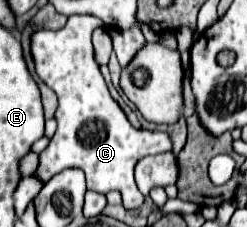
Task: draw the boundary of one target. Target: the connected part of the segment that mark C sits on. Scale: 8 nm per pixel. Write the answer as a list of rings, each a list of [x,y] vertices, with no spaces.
[[[69,16],[61,30],[37,30],[31,38],[37,74],[59,98],[59,108],[55,112],[57,132],[51,138],[51,144],[41,152],[35,174],[47,182],[65,168],[81,168],[87,176],[87,190],[101,194],[119,190],[123,206],[135,210],[143,204],[143,194],[133,176],[137,162],[147,154],[169,152],[173,142],[165,132],[131,126],[121,106],[111,98],[91,46],[91,32],[101,24],[103,22],[95,16]]]

